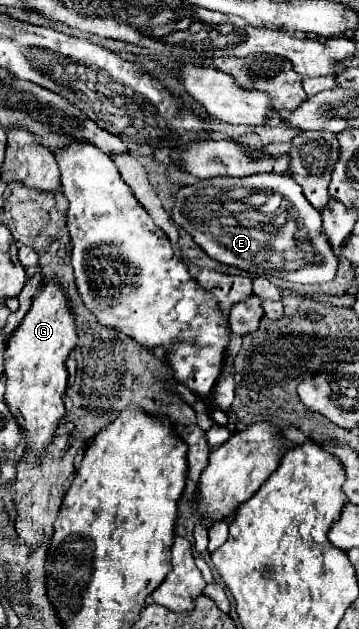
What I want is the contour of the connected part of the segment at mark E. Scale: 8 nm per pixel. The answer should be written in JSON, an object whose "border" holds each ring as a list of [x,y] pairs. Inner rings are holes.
{"border":[[[253,174],[253,176],[245,176],[245,178],[209,178],[209,180],[199,180],[195,184],[189,184],[189,186],[183,186],[179,192],[177,192],[177,200],[175,200],[175,206],[171,208],[173,212],[173,220],[175,224],[179,224],[187,234],[191,234],[191,238],[217,262],[221,264],[229,264],[229,266],[235,266],[235,268],[241,268],[249,274],[255,274],[255,276],[275,276],[275,278],[285,278],[289,282],[299,282],[299,284],[317,284],[317,282],[329,282],[333,276],[335,276],[335,270],[337,270],[337,258],[333,254],[333,250],[329,250],[329,242],[325,240],[323,236],[323,228],[321,228],[321,214],[307,202],[307,198],[303,196],[301,192],[301,186],[289,176],[289,174]],[[243,190],[255,190],[253,194],[243,194]]]}

